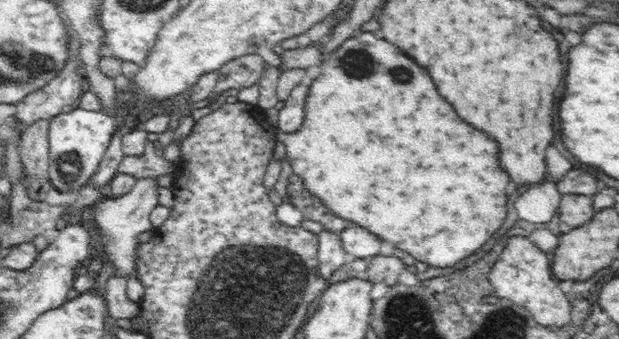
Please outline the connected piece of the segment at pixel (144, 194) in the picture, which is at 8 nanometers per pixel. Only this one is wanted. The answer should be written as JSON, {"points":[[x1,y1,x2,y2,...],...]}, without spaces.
{"points":[[138,177,133,187,124,195,104,199,97,205,94,211,96,227,102,233,102,249,106,251,108,260,116,266,114,276,130,275,134,271,134,252,137,251,136,235,138,233,152,233,156,228,152,226,150,220,151,211,159,204,158,189,162,186,158,184,158,177]]}

